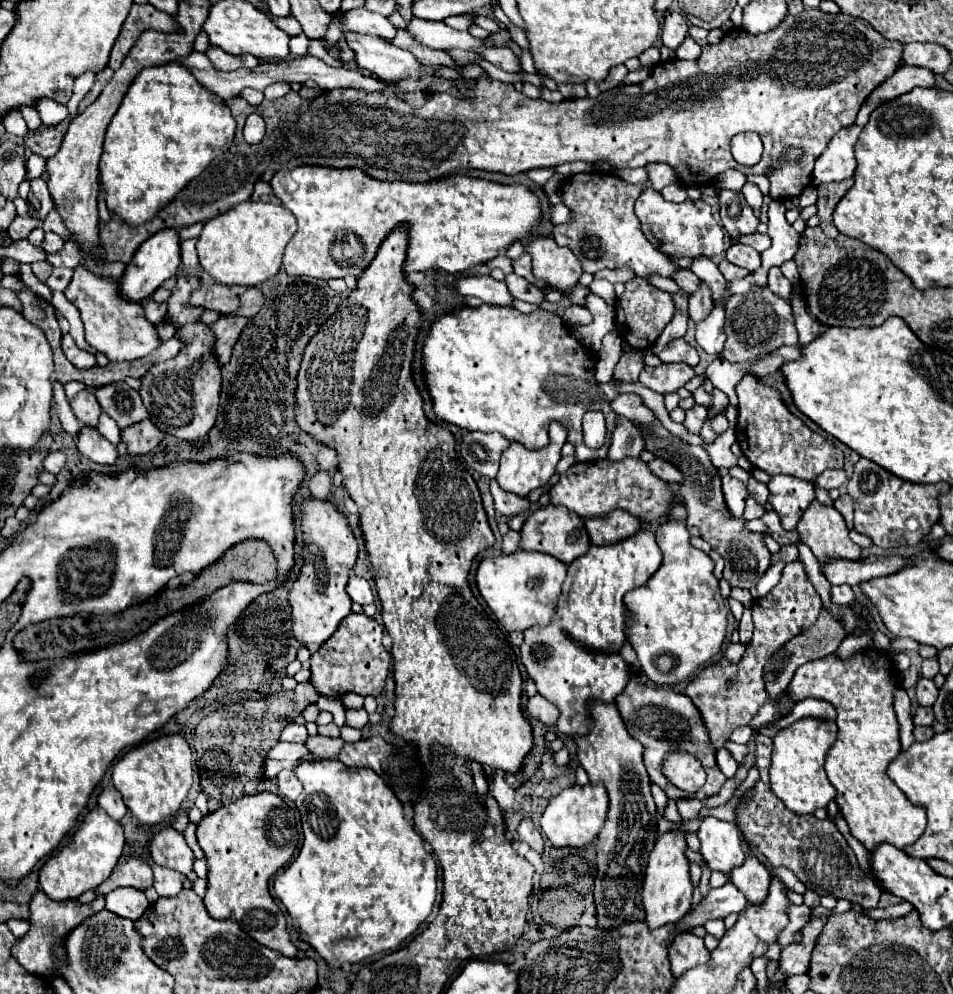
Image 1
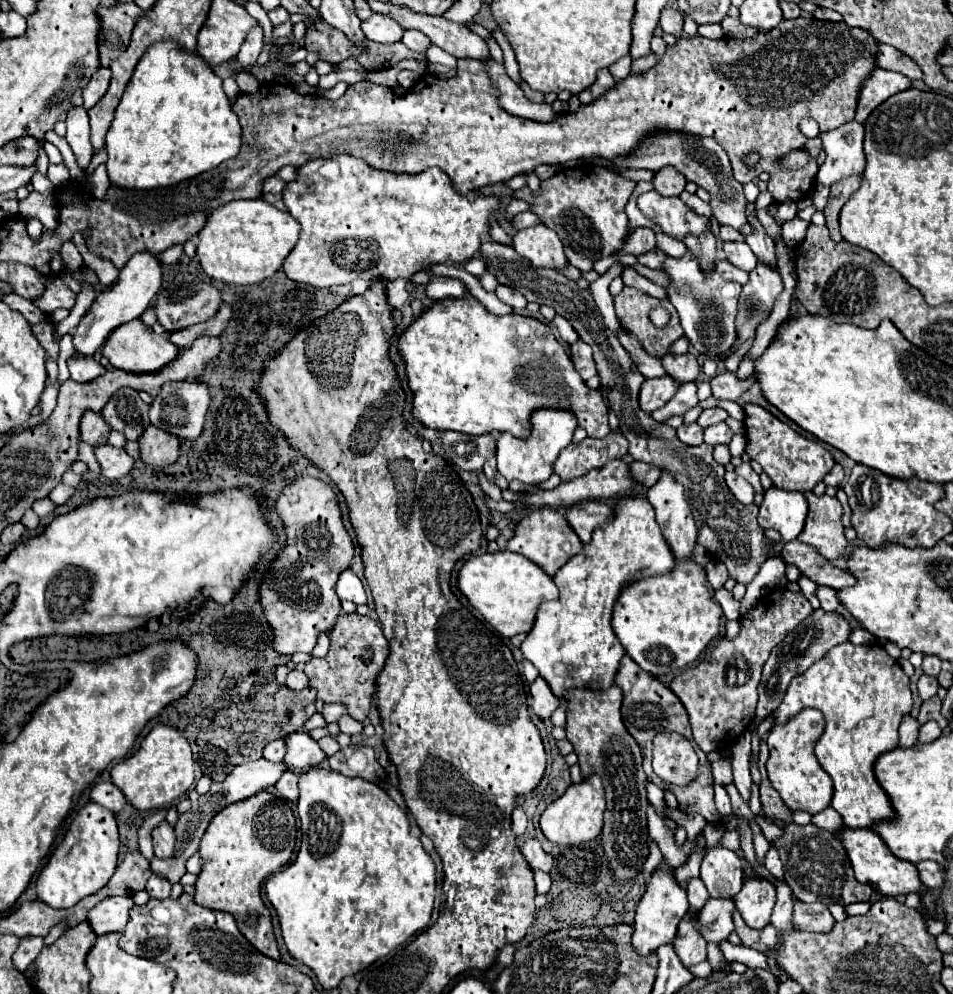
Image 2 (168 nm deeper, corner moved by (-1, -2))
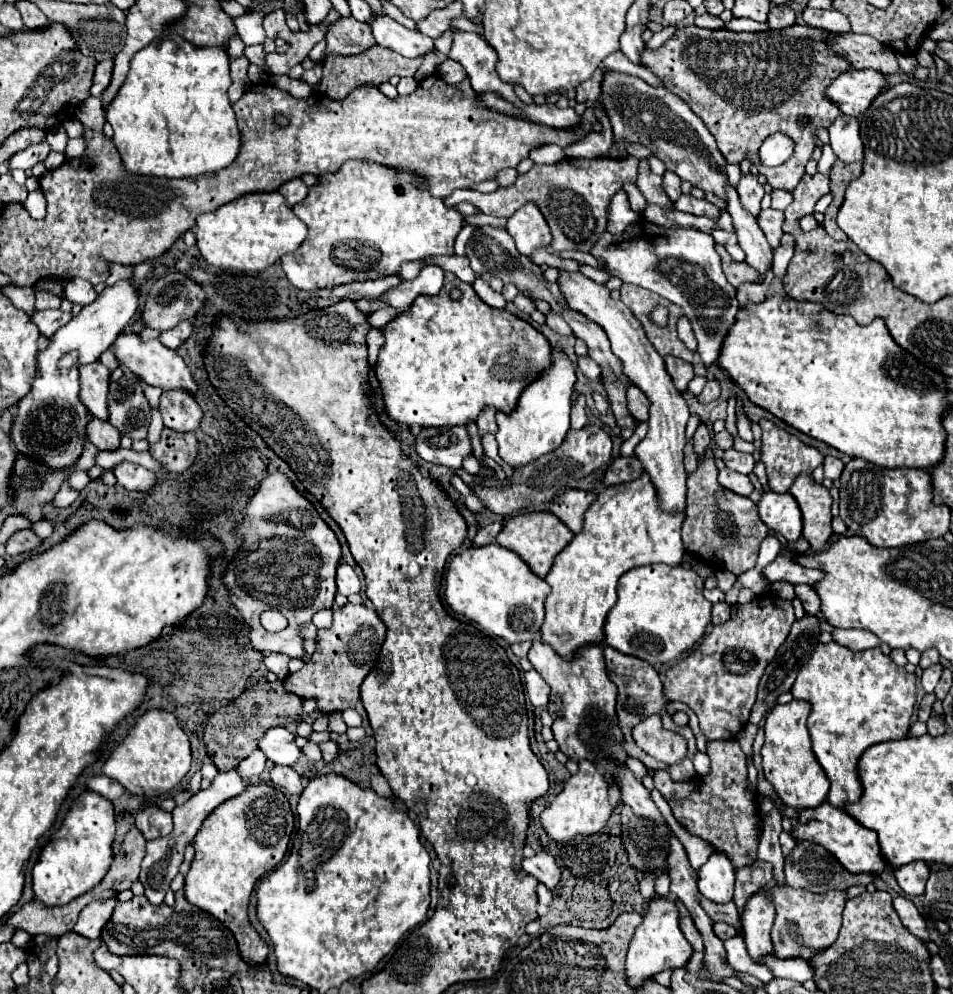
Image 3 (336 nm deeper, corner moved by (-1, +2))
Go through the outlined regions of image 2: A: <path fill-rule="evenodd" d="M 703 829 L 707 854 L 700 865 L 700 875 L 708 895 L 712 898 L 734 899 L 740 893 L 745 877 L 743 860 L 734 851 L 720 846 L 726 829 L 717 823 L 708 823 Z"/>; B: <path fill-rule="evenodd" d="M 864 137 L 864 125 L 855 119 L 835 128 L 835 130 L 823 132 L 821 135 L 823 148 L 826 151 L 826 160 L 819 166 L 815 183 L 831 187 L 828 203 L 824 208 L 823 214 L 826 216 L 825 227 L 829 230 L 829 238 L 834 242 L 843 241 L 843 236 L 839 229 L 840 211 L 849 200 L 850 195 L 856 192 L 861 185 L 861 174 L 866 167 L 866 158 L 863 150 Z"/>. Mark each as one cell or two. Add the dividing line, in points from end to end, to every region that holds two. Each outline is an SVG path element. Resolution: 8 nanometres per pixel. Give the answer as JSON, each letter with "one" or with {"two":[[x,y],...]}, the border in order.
{"A":"one","B":{"two":[[860,175],[848,175],[835,181],[831,186]]}}

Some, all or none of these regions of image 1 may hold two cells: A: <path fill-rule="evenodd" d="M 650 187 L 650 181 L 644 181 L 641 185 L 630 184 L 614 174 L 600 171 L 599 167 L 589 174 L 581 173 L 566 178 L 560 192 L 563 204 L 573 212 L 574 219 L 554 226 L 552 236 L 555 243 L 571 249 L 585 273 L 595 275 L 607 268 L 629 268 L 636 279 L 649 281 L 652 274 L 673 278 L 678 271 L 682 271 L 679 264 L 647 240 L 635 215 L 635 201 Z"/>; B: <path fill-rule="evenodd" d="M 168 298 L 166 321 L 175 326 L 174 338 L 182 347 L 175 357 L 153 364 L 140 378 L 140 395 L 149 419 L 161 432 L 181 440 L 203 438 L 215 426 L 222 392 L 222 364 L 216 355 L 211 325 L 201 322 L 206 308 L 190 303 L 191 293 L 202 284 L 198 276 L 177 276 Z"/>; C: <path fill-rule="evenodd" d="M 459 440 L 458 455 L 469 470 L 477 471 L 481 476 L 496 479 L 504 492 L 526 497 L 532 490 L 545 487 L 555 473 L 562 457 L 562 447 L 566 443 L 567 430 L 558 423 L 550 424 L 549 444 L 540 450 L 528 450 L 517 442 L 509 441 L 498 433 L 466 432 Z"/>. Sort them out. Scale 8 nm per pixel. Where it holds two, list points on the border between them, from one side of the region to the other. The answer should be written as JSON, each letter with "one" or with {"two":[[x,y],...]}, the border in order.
{"A":"one","B":"one","C":{"two":[[511,441],[500,456],[496,478]]}}

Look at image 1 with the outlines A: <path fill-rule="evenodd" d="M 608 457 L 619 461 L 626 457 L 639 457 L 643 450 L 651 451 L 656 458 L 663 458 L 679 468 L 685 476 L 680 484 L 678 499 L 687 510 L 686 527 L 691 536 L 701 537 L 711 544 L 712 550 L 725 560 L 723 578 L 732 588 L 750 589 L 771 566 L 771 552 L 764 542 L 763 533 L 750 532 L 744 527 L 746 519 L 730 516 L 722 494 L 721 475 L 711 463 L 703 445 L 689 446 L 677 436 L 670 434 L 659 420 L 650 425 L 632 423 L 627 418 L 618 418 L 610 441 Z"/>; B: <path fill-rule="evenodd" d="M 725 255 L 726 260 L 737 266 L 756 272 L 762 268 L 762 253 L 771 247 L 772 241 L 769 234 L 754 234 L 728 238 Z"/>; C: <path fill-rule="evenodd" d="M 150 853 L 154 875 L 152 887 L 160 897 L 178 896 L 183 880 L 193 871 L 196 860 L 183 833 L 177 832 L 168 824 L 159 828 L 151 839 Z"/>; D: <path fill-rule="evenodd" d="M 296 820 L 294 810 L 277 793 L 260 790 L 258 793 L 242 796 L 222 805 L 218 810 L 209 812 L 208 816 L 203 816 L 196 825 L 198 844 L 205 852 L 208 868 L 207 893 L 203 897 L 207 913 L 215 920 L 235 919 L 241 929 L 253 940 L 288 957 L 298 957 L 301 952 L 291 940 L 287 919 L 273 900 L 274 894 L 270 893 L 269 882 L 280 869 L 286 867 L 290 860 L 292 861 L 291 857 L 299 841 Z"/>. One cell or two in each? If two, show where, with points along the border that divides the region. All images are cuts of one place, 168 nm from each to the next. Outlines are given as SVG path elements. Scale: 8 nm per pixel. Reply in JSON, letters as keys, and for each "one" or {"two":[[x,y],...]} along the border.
{"A":{"two":[[636,423],[645,438],[646,449]]},"B":{"two":[[729,244],[737,242],[748,244],[761,253]]},"C":{"two":[[153,864],[156,863],[159,866],[167,867],[184,877]]},"D":"one"}

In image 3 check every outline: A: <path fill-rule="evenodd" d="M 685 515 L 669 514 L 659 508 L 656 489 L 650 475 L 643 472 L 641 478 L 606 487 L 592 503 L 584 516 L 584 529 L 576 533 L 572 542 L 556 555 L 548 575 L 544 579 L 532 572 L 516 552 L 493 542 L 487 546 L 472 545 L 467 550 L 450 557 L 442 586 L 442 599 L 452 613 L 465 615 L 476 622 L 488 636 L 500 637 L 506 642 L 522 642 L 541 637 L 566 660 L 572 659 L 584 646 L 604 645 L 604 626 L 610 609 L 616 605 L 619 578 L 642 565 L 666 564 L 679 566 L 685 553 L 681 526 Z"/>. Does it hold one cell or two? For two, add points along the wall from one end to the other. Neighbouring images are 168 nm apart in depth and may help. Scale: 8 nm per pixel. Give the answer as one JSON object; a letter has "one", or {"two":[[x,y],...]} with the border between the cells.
{"A":{"two":[[542,579],[551,589],[544,599],[544,616],[538,632],[540,635]]}}

